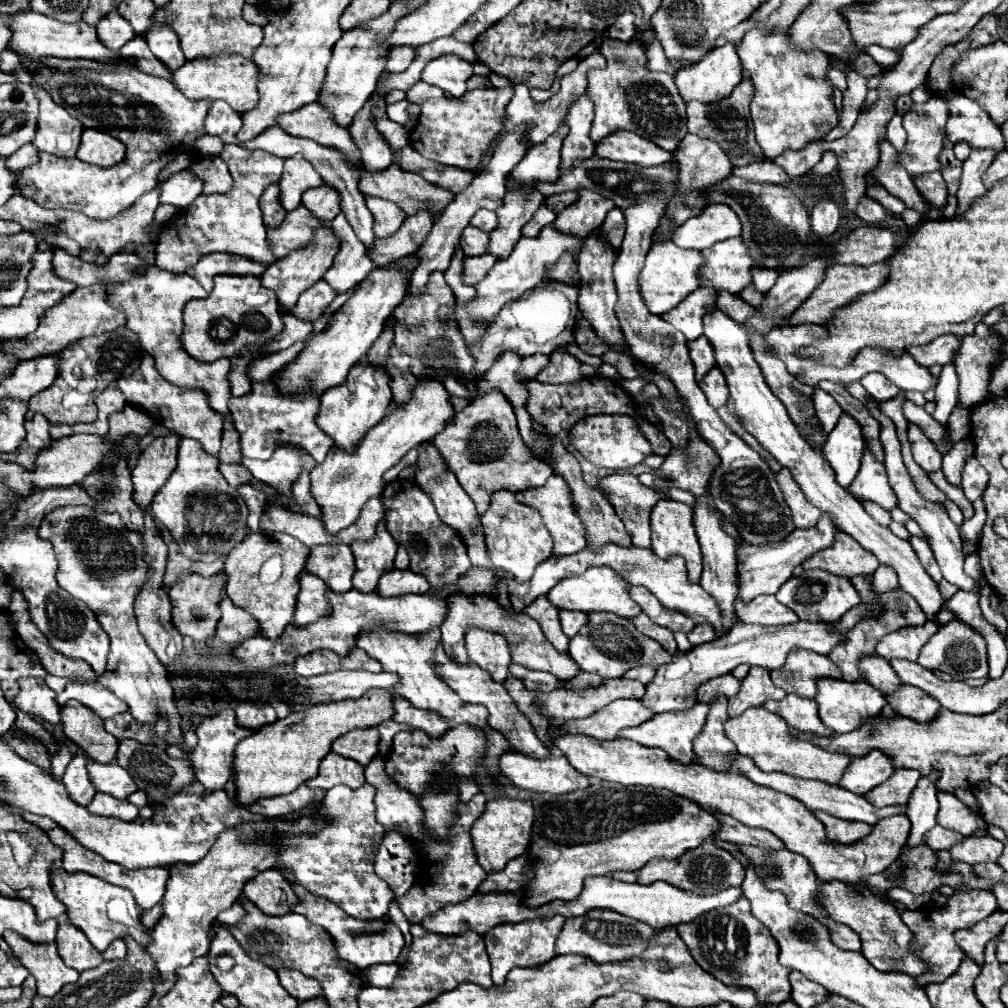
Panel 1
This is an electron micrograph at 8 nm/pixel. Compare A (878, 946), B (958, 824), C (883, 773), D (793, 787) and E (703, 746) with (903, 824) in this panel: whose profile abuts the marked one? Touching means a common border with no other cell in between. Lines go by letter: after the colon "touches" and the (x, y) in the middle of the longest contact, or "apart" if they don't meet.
A: touches (841, 881)
B: apart
C: apart
D: touches (773, 788)
E: touches (711, 767)

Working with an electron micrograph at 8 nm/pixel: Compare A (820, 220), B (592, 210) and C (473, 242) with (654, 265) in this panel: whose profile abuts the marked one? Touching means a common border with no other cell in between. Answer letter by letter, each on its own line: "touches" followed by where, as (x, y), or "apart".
A: apart
B: apart
C: apart

